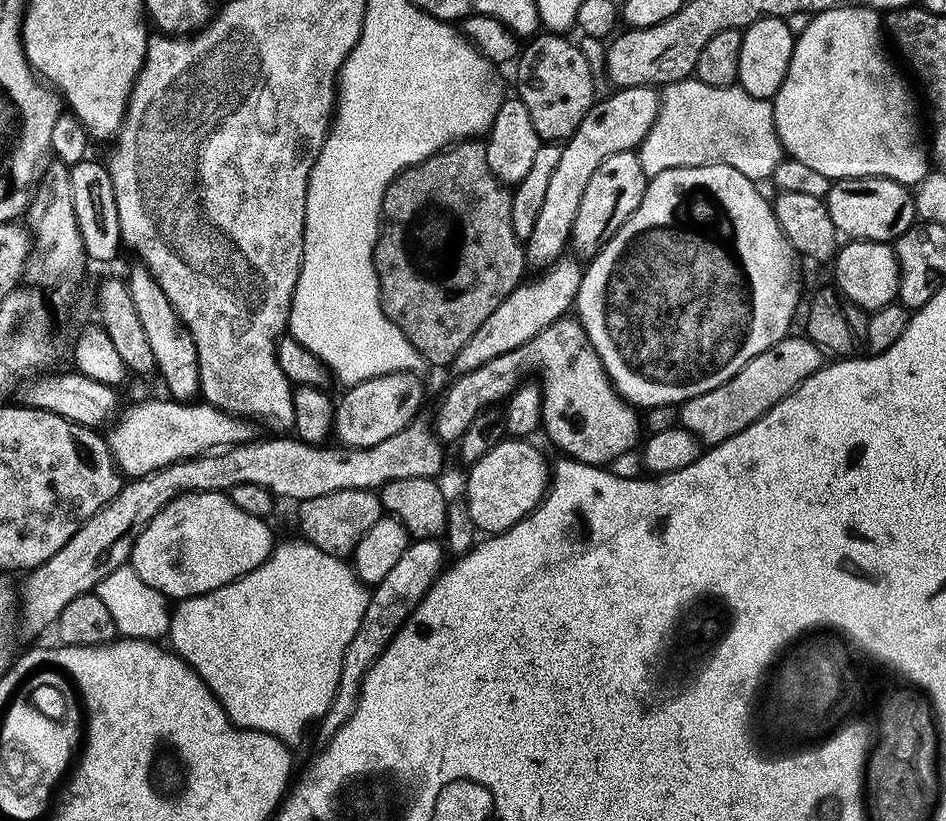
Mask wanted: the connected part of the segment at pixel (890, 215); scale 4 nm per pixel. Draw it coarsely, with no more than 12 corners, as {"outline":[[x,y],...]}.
{"outline":[[837,180],[826,203],[848,240],[895,242],[918,220],[913,189]]}

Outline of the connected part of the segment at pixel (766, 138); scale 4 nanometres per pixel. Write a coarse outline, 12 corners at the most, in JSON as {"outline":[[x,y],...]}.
{"outline":[[667,84],[638,149],[648,177],[784,158],[771,101]]}

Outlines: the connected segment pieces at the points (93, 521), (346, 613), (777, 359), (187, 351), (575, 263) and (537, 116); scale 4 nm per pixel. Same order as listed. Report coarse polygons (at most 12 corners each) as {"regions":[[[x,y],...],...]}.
{"regions":[[[409,422],[369,448],[235,444],[132,478],[27,573],[28,632],[125,567],[184,492],[247,484],[299,502],[436,478],[445,445]],[[306,539],[171,609],[232,723],[296,746],[369,589]],[[789,334],[679,405],[705,445],[746,430],[822,366]],[[147,268],[126,283],[167,395],[200,390],[196,343]],[[565,254],[521,283],[458,350],[463,374],[514,350],[576,303]],[[564,34],[523,45],[515,95],[544,142],[568,140],[597,99]]]}

